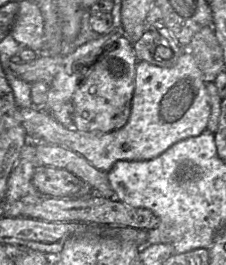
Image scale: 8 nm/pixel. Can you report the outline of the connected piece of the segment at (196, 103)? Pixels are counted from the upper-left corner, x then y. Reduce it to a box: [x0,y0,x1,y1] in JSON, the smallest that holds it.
[19,51,210,172]

